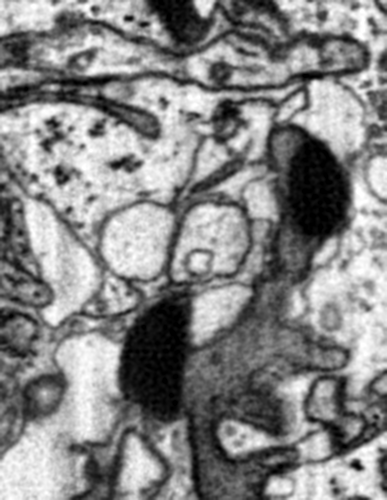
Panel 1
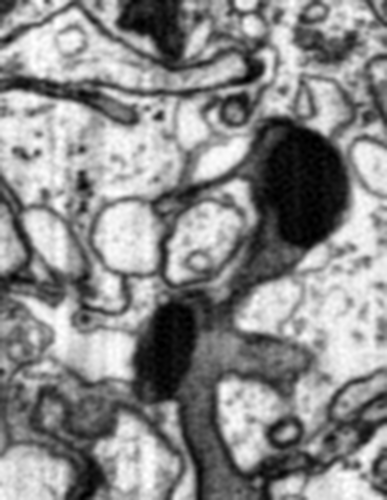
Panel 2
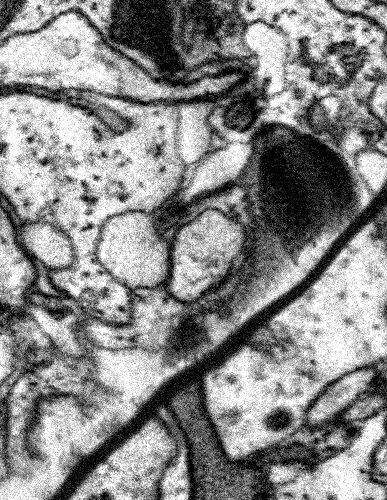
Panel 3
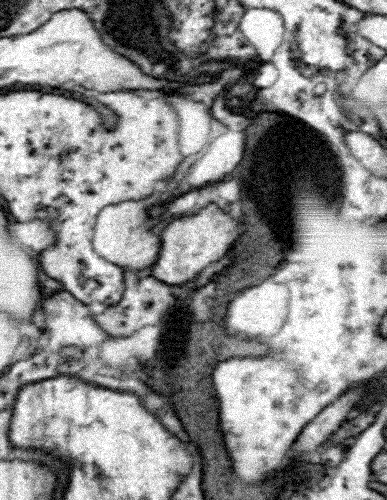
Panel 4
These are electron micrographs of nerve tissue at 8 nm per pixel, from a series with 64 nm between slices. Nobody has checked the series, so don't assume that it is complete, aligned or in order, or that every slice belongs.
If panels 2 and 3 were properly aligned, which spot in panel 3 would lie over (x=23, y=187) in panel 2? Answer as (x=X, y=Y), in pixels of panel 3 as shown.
(x=26, y=197)

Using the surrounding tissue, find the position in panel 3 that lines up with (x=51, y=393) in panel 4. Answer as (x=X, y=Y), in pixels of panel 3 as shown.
(x=60, y=408)

